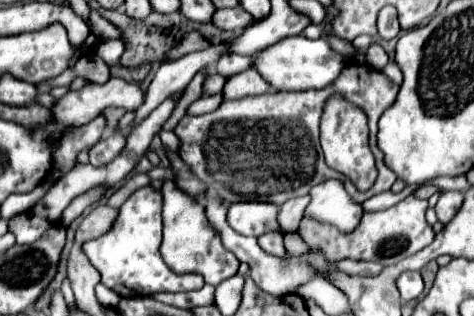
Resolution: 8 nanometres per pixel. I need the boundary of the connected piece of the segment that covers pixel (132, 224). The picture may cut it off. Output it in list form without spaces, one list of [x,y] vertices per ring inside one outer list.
[[[146,185],[138,191],[134,191],[128,201],[120,207],[120,213],[118,213],[118,219],[116,223],[112,225],[112,229],[108,233],[104,233],[102,237],[94,239],[92,243],[84,243],[84,253],[88,255],[90,263],[98,269],[98,273],[102,275],[102,283],[116,291],[120,297],[136,297],[136,295],[154,295],[158,291],[170,291],[170,293],[178,293],[178,291],[198,291],[204,287],[204,279],[196,273],[186,273],[186,275],[178,275],[174,271],[170,271],[160,253],[158,253],[158,247],[160,247],[160,241],[162,241],[162,191],[152,187],[152,185]]]

